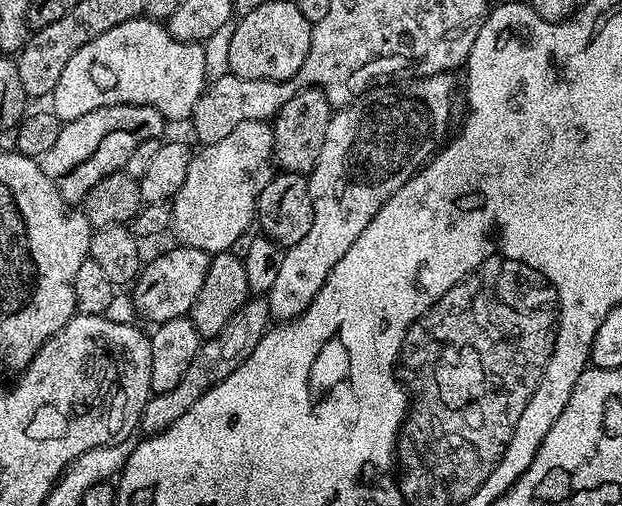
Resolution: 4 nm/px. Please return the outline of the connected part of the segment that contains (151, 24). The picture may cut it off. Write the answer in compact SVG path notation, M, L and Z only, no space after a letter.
M140 18L121 22L121 26L113 26L113 30L105 30L93 42L81 46L69 63L65 71L52 90L49 97L50 111L61 122L81 118L81 114L89 114L98 108L113 106L114 104L144 104L153 106L163 116L164 121L186 121L197 106L197 98L201 98L204 88L209 83L205 70L205 50L203 44L196 42L181 42L167 33L166 27L155 19Z

